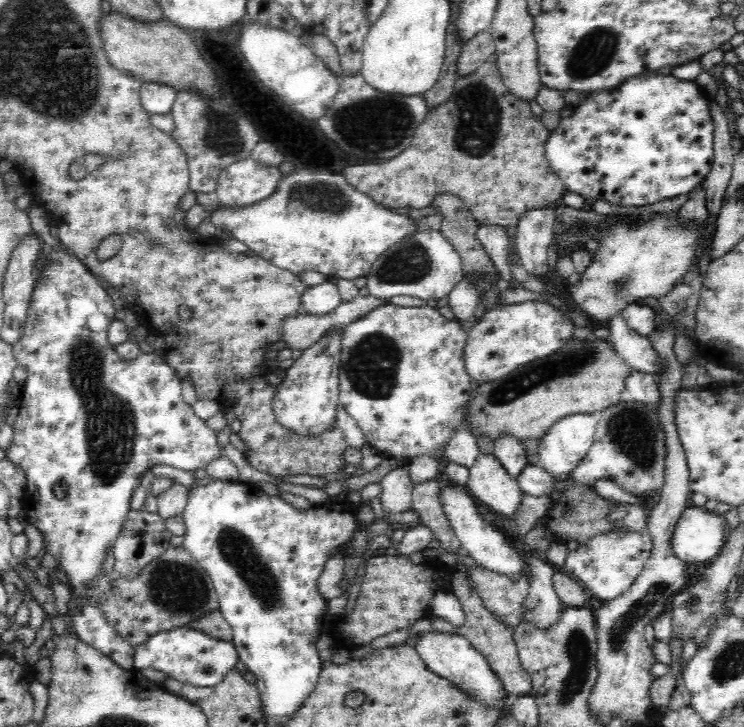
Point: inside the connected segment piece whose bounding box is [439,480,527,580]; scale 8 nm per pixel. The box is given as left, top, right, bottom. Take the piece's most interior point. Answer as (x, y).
(486, 544)

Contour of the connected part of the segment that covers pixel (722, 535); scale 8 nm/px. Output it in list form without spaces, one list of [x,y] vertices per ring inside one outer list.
[[[690,505],[672,530],[670,547],[684,564],[705,564],[719,554],[728,532],[724,517]]]

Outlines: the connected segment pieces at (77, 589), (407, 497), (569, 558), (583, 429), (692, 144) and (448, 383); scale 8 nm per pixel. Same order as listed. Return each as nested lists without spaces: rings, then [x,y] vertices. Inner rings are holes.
[[[51,249],[53,265],[46,269],[44,276],[41,277],[40,282],[36,285],[33,290],[32,300],[29,303],[29,309],[27,314],[27,320],[25,322],[25,328],[23,335],[20,340],[17,340],[13,344],[13,356],[18,362],[20,367],[26,368],[26,388],[24,388],[24,394],[22,394],[22,400],[18,400],[20,410],[18,410],[18,418],[16,418],[13,431],[14,431],[14,442],[12,446],[6,450],[5,458],[10,460],[19,466],[26,477],[26,488],[25,494],[22,499],[22,508],[25,510],[26,520],[28,524],[36,527],[40,534],[42,534],[42,544],[45,548],[45,553],[54,557],[56,560],[57,567],[64,571],[64,575],[67,576],[68,589],[70,589],[70,600],[68,600],[68,613],[67,620],[72,632],[90,647],[96,648],[104,656],[110,658],[120,668],[132,669],[134,668],[134,653],[135,648],[128,642],[125,641],[116,631],[105,620],[103,612],[99,610],[100,600],[103,596],[111,591],[113,587],[113,580],[116,574],[114,572],[105,572],[103,570],[103,562],[108,551],[112,551],[115,545],[116,539],[120,534],[121,528],[127,519],[127,514],[131,509],[132,496],[136,492],[136,488],[140,486],[140,479],[145,472],[152,470],[158,464],[172,466],[172,468],[179,468],[180,470],[186,470],[186,472],[193,472],[198,468],[205,469],[211,462],[218,460],[224,455],[222,448],[217,439],[217,432],[213,431],[206,425],[206,421],[200,419],[192,409],[192,404],[186,403],[182,399],[182,393],[180,390],[181,379],[176,376],[176,371],[172,369],[172,366],[168,365],[163,358],[158,358],[154,354],[142,353],[136,360],[124,361],[119,354],[115,352],[114,346],[108,342],[107,330],[108,324],[115,319],[116,311],[112,306],[112,300],[110,296],[105,292],[105,289],[97,278],[93,276],[91,271],[79,260],[73,260],[71,254],[67,252],[61,252],[61,250]],[[60,480],[65,480],[69,484],[68,496],[64,500],[57,500],[52,495],[52,486]]]
[[[392,469],[379,483],[382,485],[380,499],[384,516],[413,511],[412,483],[406,469]]]
[[[612,528],[612,531],[596,534],[588,542],[568,550],[560,570],[584,586],[592,598],[608,602],[622,596],[629,589],[651,557],[652,549],[652,535],[647,530]]]
[[[599,412],[571,414],[552,424],[540,439],[538,446],[540,467],[554,478],[568,476],[576,468],[576,465],[581,463],[589,448],[594,444],[596,424],[600,417]]]
[[[647,70],[643,74],[632,76],[628,80],[628,84],[622,84],[620,88],[616,88],[616,92],[592,92],[592,94],[584,96],[584,99],[578,105],[574,105],[563,112],[558,125],[550,130],[544,144],[544,158],[548,161],[548,165],[552,167],[552,171],[556,173],[558,179],[564,183],[566,192],[575,192],[584,199],[605,200],[614,206],[648,206],[656,204],[656,202],[662,202],[662,200],[672,200],[680,194],[693,191],[708,176],[714,160],[714,121],[711,115],[710,98],[702,91],[696,80],[680,79],[672,73],[664,75],[659,73],[658,70]]]
[[[388,302],[378,304],[376,308],[372,308],[368,314],[364,314],[362,318],[352,321],[340,334],[340,357],[341,368],[339,369],[339,405],[342,409],[354,418],[357,425],[361,428],[365,436],[365,442],[375,448],[382,458],[401,457],[406,465],[413,458],[428,455],[433,457],[438,464],[449,462],[445,456],[445,448],[448,441],[457,431],[459,424],[463,422],[464,412],[468,406],[470,395],[474,393],[471,385],[471,378],[468,376],[464,367],[463,352],[466,344],[466,332],[462,330],[462,326],[458,320],[447,319],[443,312],[430,306],[419,307],[398,307]]]

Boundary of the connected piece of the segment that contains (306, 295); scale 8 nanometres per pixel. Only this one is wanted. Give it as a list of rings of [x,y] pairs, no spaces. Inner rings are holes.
[[[334,278],[322,284],[308,287],[301,297],[301,304],[308,314],[324,315],[332,312],[341,303]]]

